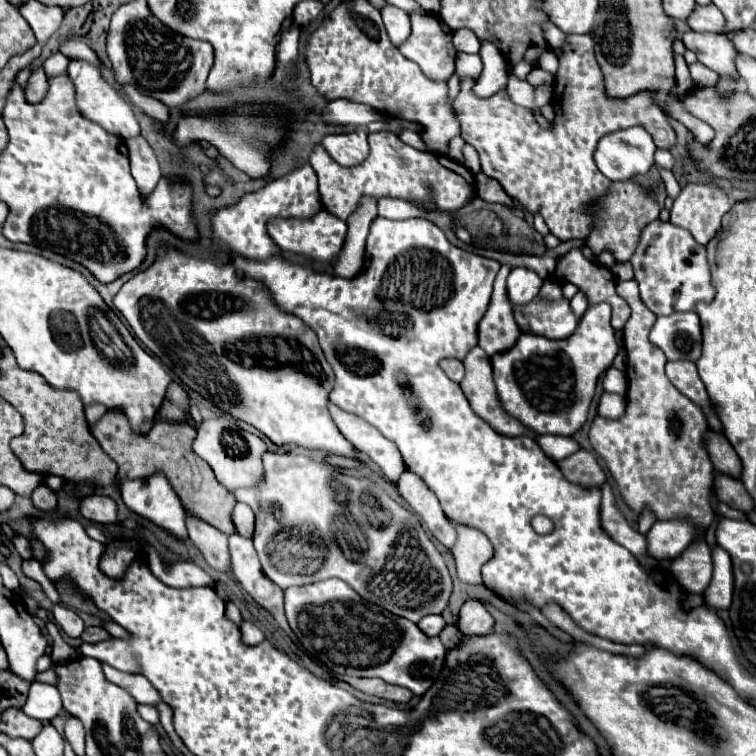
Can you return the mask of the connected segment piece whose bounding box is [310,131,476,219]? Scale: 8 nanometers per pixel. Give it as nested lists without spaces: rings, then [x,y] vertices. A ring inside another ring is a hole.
[[[390,131],[370,133],[370,155],[362,165],[354,169],[346,169],[334,163],[330,155],[322,149],[322,145],[318,145],[310,155],[310,165],[318,175],[318,187],[326,211],[340,219],[348,219],[358,209],[362,195],[374,197],[376,201],[382,197],[394,197],[420,205],[424,205],[430,199],[434,201],[436,209],[450,213],[464,207],[476,197],[476,187],[472,179],[474,175],[470,171],[464,171],[464,165],[454,163],[444,155],[430,155],[428,151],[418,151],[402,143]],[[444,163],[452,163],[452,169]]]

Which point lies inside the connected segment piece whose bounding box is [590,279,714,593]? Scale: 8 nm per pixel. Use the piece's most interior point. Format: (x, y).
(656, 452)

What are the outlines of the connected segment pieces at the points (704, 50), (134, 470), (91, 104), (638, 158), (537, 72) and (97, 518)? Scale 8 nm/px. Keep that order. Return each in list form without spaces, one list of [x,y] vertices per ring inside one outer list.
[[[688,31],[682,37],[686,49],[692,49],[700,63],[704,63],[708,69],[716,71],[722,77],[732,77],[734,81],[740,81],[736,59],[738,51],[728,35],[706,35]]]
[[[108,411],[94,427],[90,427],[90,431],[98,439],[106,455],[116,461],[118,485],[126,479],[148,479],[156,473],[164,473],[172,489],[176,491],[178,499],[182,501],[182,507],[190,515],[206,521],[224,535],[238,533],[232,521],[232,509],[236,505],[236,497],[216,481],[210,465],[192,451],[192,443],[196,439],[194,427],[190,427],[188,423],[182,425],[154,423],[154,427],[146,435],[130,435],[126,415],[120,411]]]
[[[76,59],[70,61],[68,77],[70,77],[70,81],[76,87],[76,103],[78,103],[78,109],[82,111],[82,115],[86,119],[98,123],[100,127],[106,127],[106,131],[110,135],[120,137],[120,139],[129,139],[140,134],[140,126],[135,119],[134,112],[141,110],[126,103],[126,97],[121,90],[122,86],[115,87],[108,85],[104,81],[100,69],[96,69],[94,65],[90,65],[86,61],[76,61]]]
[[[630,127],[608,133],[600,139],[594,153],[596,165],[610,181],[630,181],[654,165],[656,145],[644,127]]]
[[[540,67],[534,68],[526,79],[534,87],[540,85],[553,86],[555,84],[555,76]]]
[[[88,495],[80,501],[80,515],[94,523],[114,523],[116,521],[116,503],[110,497]]]

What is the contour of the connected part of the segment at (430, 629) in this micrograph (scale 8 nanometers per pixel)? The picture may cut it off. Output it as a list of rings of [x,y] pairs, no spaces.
[[[424,615],[420,621],[418,621],[418,627],[426,633],[426,635],[438,635],[442,629],[444,629],[444,619],[442,615]]]

